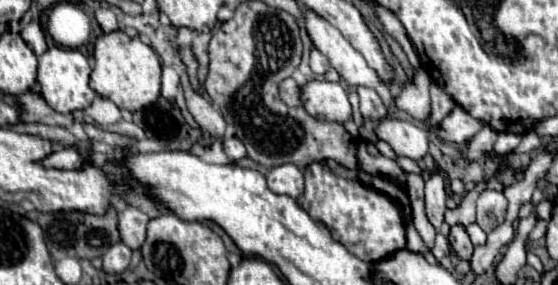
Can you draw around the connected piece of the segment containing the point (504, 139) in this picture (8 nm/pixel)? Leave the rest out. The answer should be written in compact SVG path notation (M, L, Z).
M501 133L501 135L497 137L493 149L499 151L499 153L509 153L511 149L515 149L515 147L519 145L519 141L521 141L521 135L515 135L515 133Z

